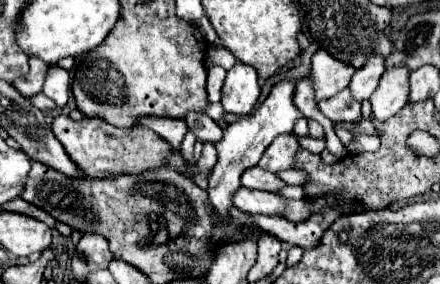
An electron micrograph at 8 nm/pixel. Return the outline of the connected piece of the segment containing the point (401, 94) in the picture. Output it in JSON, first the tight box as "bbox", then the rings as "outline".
{"bbox":[371,66,411,120],"outline":[[[401,66],[385,70],[385,76],[381,76],[377,90],[371,94],[373,118],[387,120],[407,104],[409,72],[411,72],[409,68],[401,68]]]}

